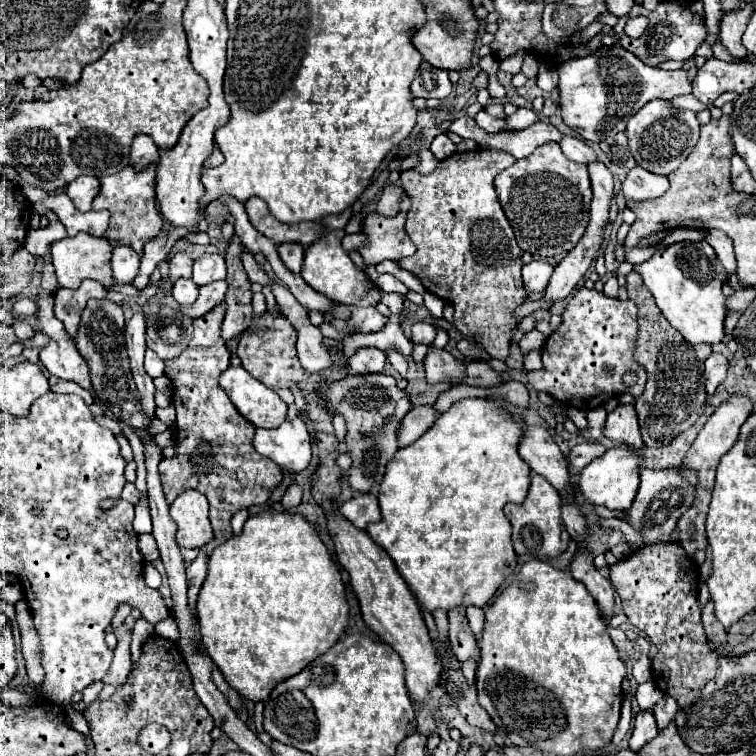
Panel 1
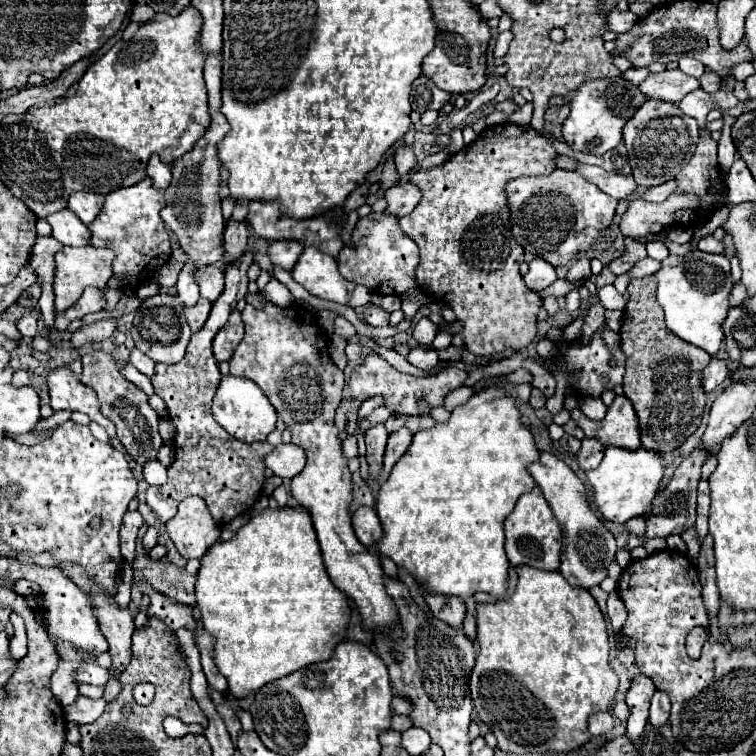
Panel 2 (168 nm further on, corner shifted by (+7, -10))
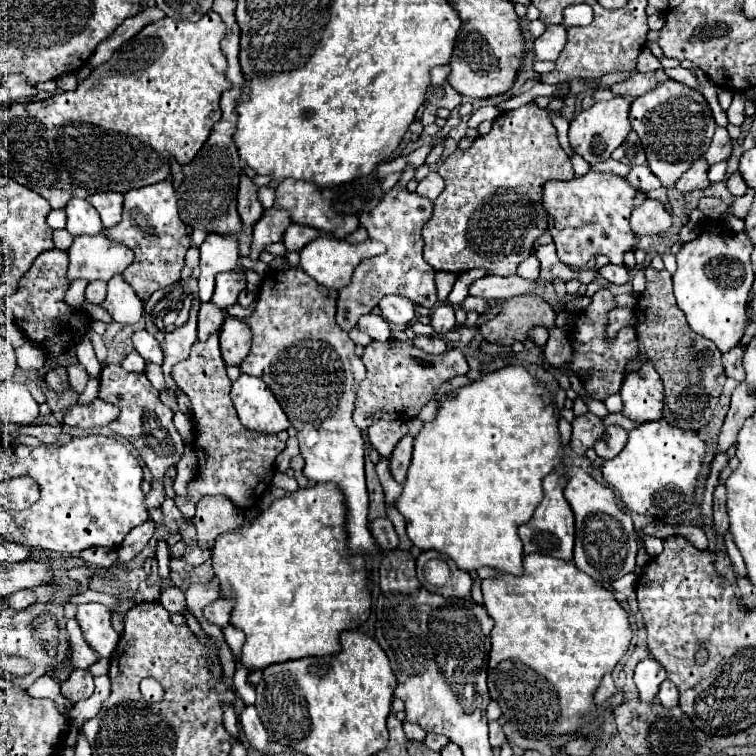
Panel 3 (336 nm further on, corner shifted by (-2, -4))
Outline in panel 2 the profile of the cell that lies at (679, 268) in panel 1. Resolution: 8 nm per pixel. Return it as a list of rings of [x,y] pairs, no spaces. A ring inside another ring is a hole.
[[[691,251],[683,257],[669,255],[661,261],[661,269],[655,273],[657,291],[655,299],[665,311],[667,329],[679,339],[705,349],[711,357],[719,351],[723,341],[721,323],[729,311],[729,293],[733,289],[729,259],[723,255]]]

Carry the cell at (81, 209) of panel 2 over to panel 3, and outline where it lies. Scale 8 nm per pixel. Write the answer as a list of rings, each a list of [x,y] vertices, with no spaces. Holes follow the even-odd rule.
[[[94,193],[88,197],[88,201],[100,213],[104,227],[114,227],[120,223],[122,205],[124,205],[122,193]]]

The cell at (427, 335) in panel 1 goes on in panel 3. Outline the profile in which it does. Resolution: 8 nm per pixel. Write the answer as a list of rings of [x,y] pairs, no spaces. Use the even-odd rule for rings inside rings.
[[[450,303],[438,305],[438,307],[434,309],[434,313],[432,313],[432,327],[434,327],[440,335],[444,335],[444,333],[448,333],[454,325],[456,325],[454,307],[452,307]]]

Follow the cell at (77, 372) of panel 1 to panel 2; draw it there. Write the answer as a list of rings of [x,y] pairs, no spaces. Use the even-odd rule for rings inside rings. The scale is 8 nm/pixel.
[[[61,365],[61,367],[49,369],[45,381],[49,387],[53,411],[57,411],[57,409],[81,411],[81,413],[89,415],[91,421],[99,423],[107,431],[109,437],[115,437],[115,425],[101,415],[95,391],[91,387],[87,387],[85,383],[81,383],[75,377],[75,373],[71,371],[71,367]]]

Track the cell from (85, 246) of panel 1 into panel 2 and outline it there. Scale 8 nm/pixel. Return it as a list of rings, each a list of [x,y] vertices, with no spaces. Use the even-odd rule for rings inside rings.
[[[93,245],[87,247],[63,247],[59,253],[55,253],[55,309],[65,311],[69,309],[79,297],[85,287],[97,287],[105,289],[107,281],[111,279],[111,261],[113,261],[113,251],[109,249],[99,249]]]

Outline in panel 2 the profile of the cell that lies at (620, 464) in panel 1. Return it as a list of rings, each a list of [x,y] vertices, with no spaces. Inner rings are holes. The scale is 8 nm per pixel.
[[[607,447],[601,465],[593,471],[587,471],[585,475],[599,515],[611,523],[625,523],[631,517],[641,517],[647,513],[663,477],[663,461],[655,451],[625,451],[619,447]]]

